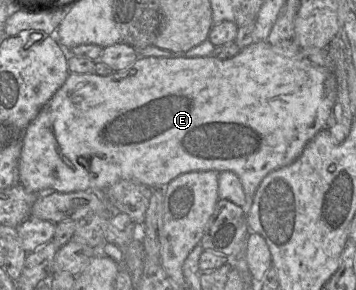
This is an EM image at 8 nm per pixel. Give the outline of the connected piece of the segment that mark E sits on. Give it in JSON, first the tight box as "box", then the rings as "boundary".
{"box":[18,41,337,201],"boundary":[[[255,41],[236,56],[221,60],[216,57],[165,58],[139,57],[129,69],[114,72],[109,76],[96,73],[69,73],[64,84],[43,106],[36,118],[28,125],[18,163],[19,184],[27,191],[43,195],[45,191],[62,193],[76,191],[103,191],[120,180],[134,180],[151,188],[165,188],[181,174],[193,171],[234,172],[240,179],[248,201],[270,172],[293,163],[306,145],[322,129],[337,97],[337,81],[332,70],[327,48],[300,48],[294,56],[285,56],[268,41]]]}

